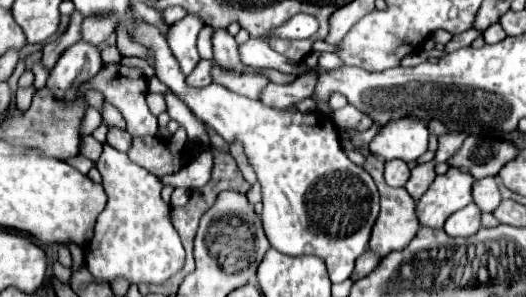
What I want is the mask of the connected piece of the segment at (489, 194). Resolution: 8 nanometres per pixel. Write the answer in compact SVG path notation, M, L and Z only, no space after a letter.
M485 177L485 179L479 179L473 183L473 201L485 213L495 211L499 207L503 197L501 197L501 191L499 191L495 177Z

